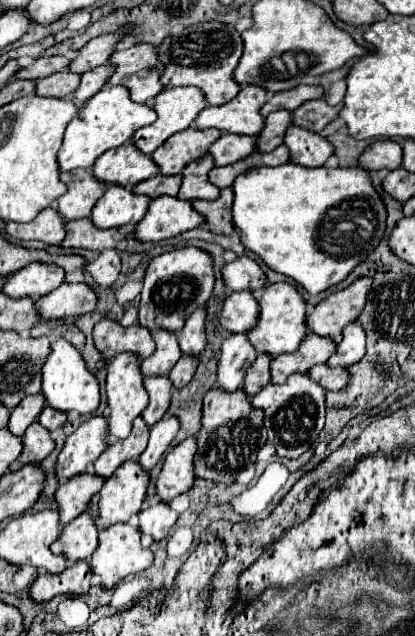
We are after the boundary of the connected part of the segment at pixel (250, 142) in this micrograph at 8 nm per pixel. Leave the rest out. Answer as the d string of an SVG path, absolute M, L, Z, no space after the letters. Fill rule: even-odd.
M223 133L211 147L209 155L217 167L231 165L255 151L255 137L249 135L227 135Z

